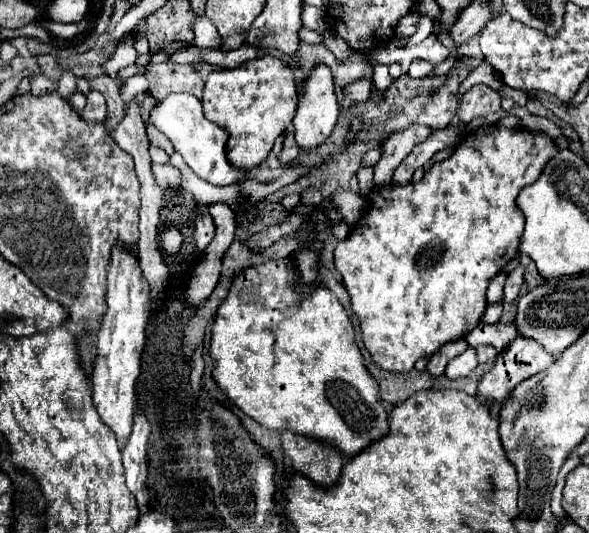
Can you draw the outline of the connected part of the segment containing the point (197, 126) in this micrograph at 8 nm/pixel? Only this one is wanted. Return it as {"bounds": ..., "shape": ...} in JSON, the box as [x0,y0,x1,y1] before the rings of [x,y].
{"bounds":[148,92,244,186],"shape":[[[186,92],[184,94],[168,94],[164,100],[154,104],[154,108],[150,110],[148,124],[156,126],[174,144],[176,152],[184,158],[184,162],[192,168],[192,172],[198,178],[202,178],[210,184],[226,186],[226,184],[238,182],[244,176],[242,170],[238,170],[238,168],[230,166],[230,162],[226,162],[224,144],[228,140],[228,132],[204,118],[200,100],[194,94],[186,94]]]}

